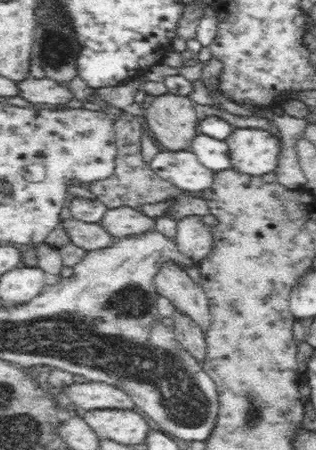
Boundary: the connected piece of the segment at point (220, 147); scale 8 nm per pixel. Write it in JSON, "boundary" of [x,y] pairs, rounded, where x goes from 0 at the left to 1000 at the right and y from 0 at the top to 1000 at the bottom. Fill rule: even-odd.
{"boundary":[[[636,298],[611,320],[608,340],[639,367],[684,384],[741,376],[734,336],[715,311],[680,311]]]}

